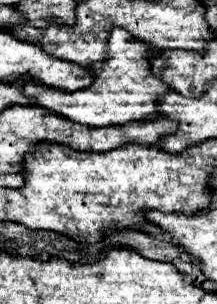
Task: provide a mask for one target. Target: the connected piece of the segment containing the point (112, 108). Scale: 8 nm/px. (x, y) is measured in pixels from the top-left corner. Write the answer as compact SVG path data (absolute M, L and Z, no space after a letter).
M114 27L108 37L108 59L88 65L94 73L92 85L78 91L64 91L56 87L48 87L38 81L24 81L24 95L32 105L48 109L52 113L64 115L76 123L106 127L106 125L122 125L128 121L152 119L156 113L158 95L168 89L162 81L156 81L152 73L148 73L148 61L144 61L144 43L132 37L128 31Z

